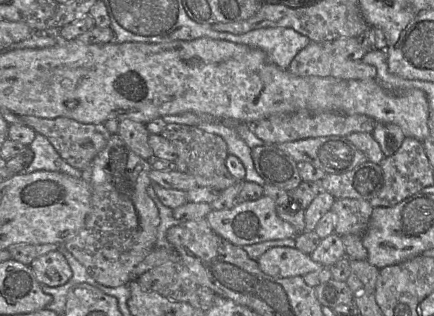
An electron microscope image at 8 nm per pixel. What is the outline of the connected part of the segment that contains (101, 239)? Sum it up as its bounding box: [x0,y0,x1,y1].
[64,134,160,287]

